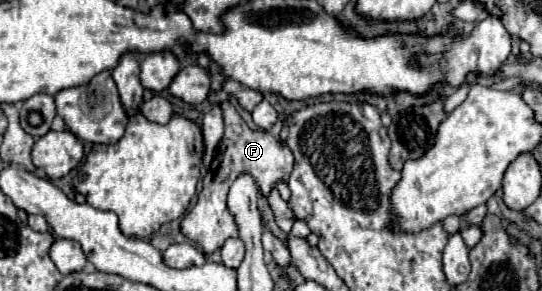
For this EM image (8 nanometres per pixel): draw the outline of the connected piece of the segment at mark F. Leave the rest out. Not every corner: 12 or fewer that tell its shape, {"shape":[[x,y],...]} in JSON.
{"shape":[[221,103],[225,135],[181,231],[211,255],[239,237],[229,187],[251,175],[263,197],[293,153]]}

